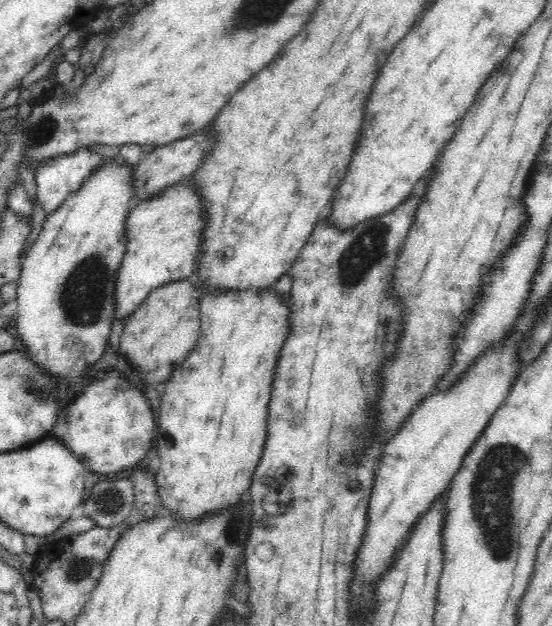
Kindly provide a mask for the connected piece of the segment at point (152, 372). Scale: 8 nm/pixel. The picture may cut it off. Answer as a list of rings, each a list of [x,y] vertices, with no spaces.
[[[191,279],[175,280],[151,290],[144,298],[144,302],[138,304],[138,308],[125,319],[126,327],[119,343],[120,354],[130,361],[143,380],[152,384],[166,382],[174,368],[180,366],[186,354],[196,346],[201,330],[200,300],[200,289],[196,288]]]

